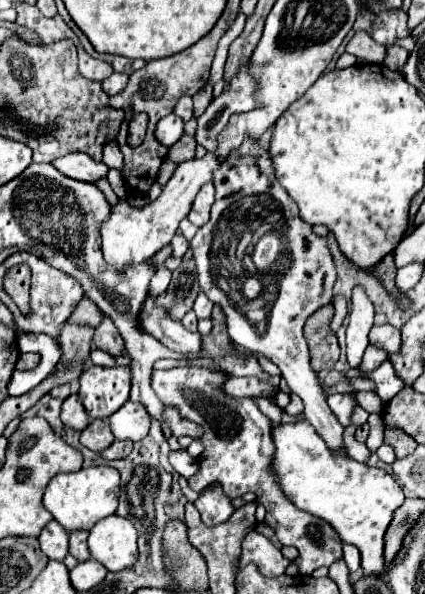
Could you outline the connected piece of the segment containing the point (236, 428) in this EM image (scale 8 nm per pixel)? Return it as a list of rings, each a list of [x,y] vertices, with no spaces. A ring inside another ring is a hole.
[[[172,367],[152,373],[152,389],[166,407],[174,407],[182,413],[182,419],[194,421],[204,427],[202,443],[206,455],[214,455],[210,463],[200,463],[200,469],[190,477],[188,485],[194,491],[202,491],[208,483],[218,481],[228,497],[242,497],[244,493],[256,493],[258,501],[266,507],[266,525],[276,531],[282,545],[292,545],[300,551],[298,565],[300,575],[310,575],[318,567],[330,567],[342,559],[340,535],[322,519],[300,511],[280,491],[278,477],[272,475],[274,439],[270,419],[250,399],[232,399],[222,391],[222,383],[230,377],[230,371],[218,371],[208,367]]]

